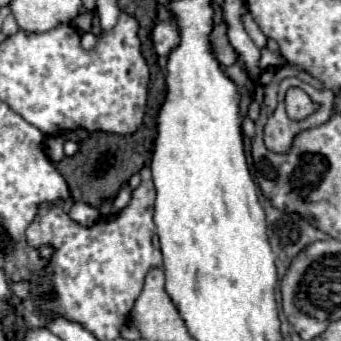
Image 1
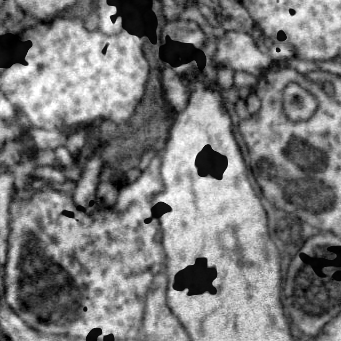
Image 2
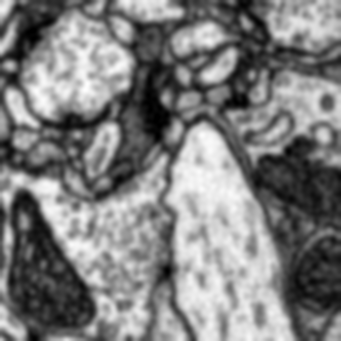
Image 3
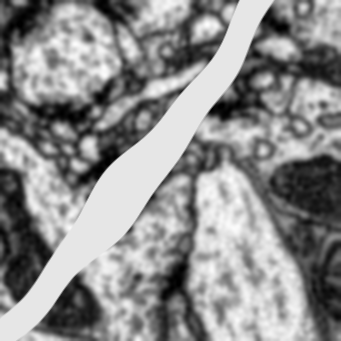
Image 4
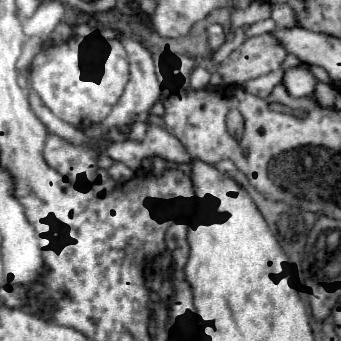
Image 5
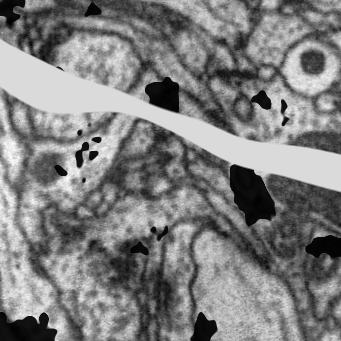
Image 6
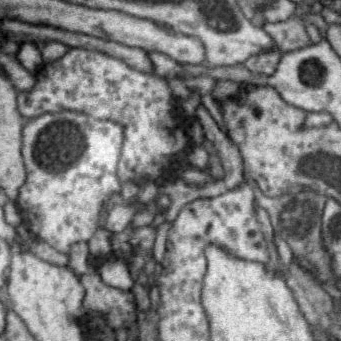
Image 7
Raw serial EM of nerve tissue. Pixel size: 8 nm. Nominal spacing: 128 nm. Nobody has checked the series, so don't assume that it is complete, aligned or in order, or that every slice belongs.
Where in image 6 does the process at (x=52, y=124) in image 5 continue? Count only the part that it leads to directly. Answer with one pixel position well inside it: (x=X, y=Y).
(x=19, y=112)

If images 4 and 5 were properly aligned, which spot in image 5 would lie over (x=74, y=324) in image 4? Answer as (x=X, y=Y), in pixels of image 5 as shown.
(x=66, y=318)

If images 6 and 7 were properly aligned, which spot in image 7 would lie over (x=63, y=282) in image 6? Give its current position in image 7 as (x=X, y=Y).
(x=69, y=269)

